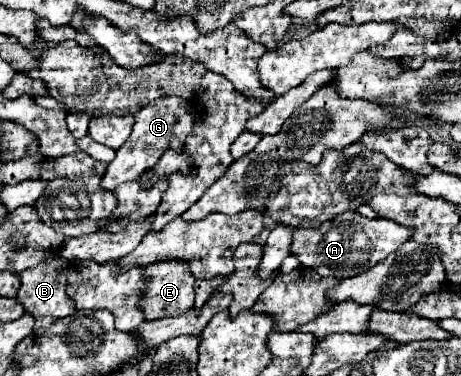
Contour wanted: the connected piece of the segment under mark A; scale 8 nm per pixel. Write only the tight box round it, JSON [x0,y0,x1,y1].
[291,211,411,279]

